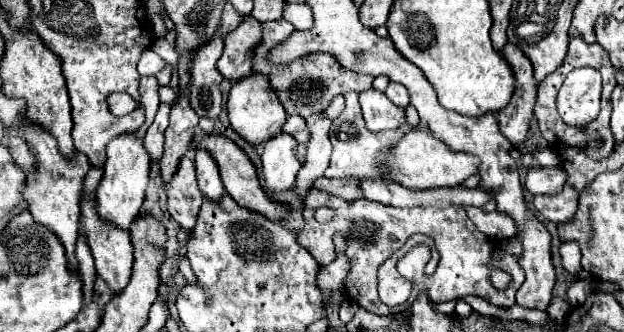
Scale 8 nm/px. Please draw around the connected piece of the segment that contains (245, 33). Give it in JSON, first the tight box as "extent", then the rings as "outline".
{"extent":[218,16,262,82],"outline":[[[244,16],[242,26],[224,36],[224,54],[218,60],[218,70],[222,78],[238,82],[252,72],[252,48],[260,42],[262,30],[260,22],[252,16]]]}

